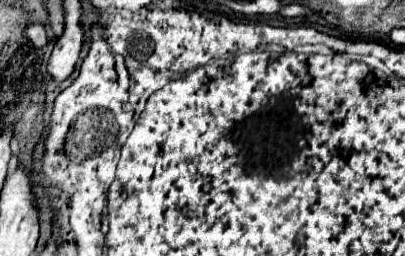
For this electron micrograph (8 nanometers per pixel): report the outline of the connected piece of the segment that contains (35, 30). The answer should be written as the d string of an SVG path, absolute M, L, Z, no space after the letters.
M36 21L30 25L30 29L26 29L26 37L36 45L36 47L44 47L48 43L48 35L46 35L46 25L44 21Z

